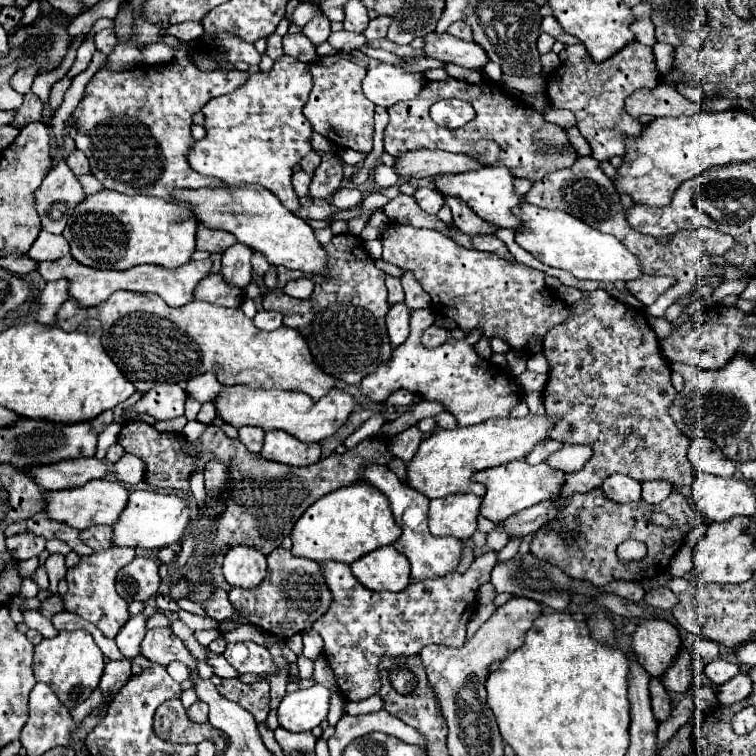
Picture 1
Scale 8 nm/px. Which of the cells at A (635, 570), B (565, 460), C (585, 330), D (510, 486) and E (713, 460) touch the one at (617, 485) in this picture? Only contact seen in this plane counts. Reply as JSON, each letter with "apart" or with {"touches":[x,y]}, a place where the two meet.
{"A":{"touches":[616,502]},"B":"apart","C":{"touches":[621,474]},"D":"apart","E":"apart"}

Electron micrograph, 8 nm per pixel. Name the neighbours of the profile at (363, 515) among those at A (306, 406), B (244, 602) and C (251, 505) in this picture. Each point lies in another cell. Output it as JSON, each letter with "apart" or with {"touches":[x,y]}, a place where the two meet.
{"A":"apart","B":{"touches":[304,557]},"C":{"touches":[317,500]}}

